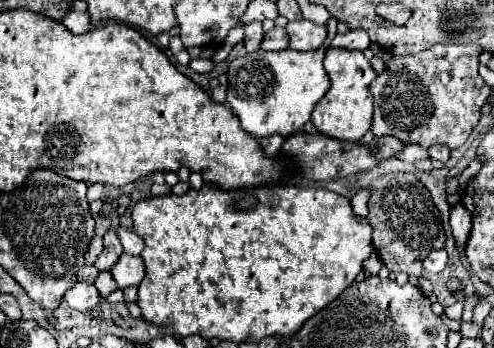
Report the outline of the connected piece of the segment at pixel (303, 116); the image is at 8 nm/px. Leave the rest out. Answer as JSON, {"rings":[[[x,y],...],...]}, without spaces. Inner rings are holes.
{"rings":[[[330,18],[327,23],[327,37],[324,46],[308,52],[280,50],[280,52],[252,52],[236,58],[228,66],[228,98],[226,104],[240,118],[246,132],[256,138],[282,134],[290,136],[302,130],[304,122],[310,120],[314,104],[328,92],[330,80],[322,66],[324,52],[330,47],[337,34],[338,20]]]}

